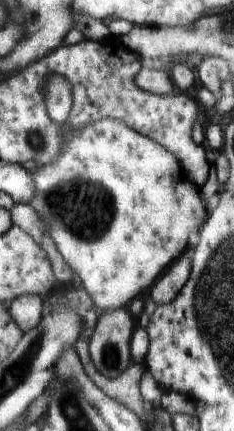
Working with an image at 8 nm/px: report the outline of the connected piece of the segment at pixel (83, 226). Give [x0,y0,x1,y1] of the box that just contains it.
[27,118,209,315]

